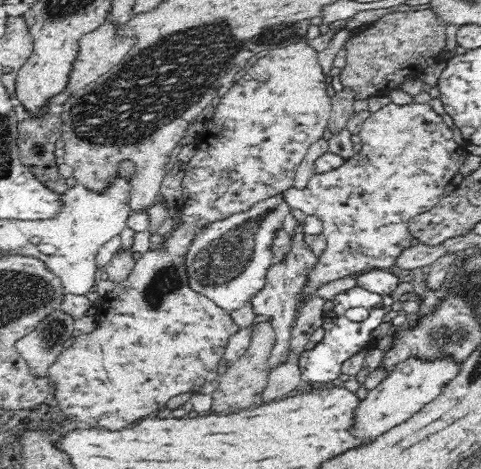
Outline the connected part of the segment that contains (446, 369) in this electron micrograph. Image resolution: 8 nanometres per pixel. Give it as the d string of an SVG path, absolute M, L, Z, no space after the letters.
M416 356L406 358L406 363L394 366L393 372L370 390L358 404L358 408L354 410L354 424L350 435L358 441L372 442L394 426L406 422L406 419L425 408L426 404L432 403L441 394L443 386L460 374L460 368L461 364L456 363L451 356L434 360L418 360Z

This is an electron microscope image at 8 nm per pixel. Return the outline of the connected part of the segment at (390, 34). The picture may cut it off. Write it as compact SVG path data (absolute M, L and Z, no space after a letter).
M430 9L393 12L388 13L369 24L366 27L354 31L349 38L344 41L347 52L347 62L344 68L341 68L340 80L344 89L349 88L356 94L355 100L359 98L369 98L376 95L378 89L384 87L392 74L396 74L402 68L410 68L410 70L423 70L427 65L436 60L436 55L442 50L446 50L446 28L445 23L436 13Z

